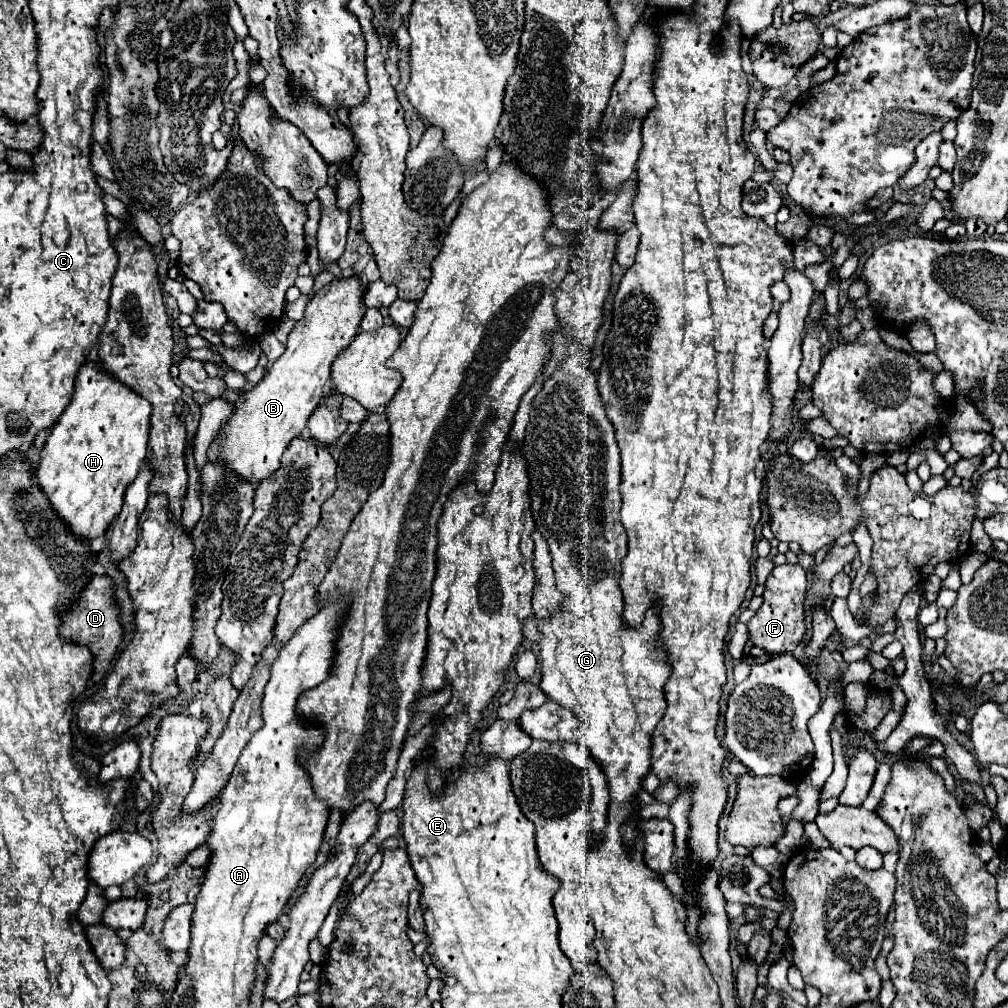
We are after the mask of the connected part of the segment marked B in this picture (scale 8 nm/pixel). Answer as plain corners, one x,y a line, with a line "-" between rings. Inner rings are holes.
356,276
336,280
324,286
322,290
318,290
316,296
308,302
304,316
294,324
294,330
288,334
284,354
272,366
268,366
264,378
252,390
244,392
242,402
236,406
234,414
230,416
230,420
224,424
224,428
218,432
216,440
212,442
208,450
208,458
216,460
220,456
222,462
228,468
232,468
232,472
240,474
248,482
260,482
262,478
276,472
276,468
280,468
280,456
284,448
290,444
294,436
302,434
302,430
306,428
308,416
314,412
316,404
324,396
324,386
330,380
330,368
336,354
344,350
358,334
362,312
364,312
362,290
360,290
360,280

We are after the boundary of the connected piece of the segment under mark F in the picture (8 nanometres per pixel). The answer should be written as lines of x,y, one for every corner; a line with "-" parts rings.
784,564
776,566
772,574
768,576
764,584
764,602
752,616
752,620
746,624
750,642
758,648
764,648
770,654
786,654
794,652
806,636
806,612
804,612
804,600
806,600
806,590
808,590
808,580
806,580
806,570
800,564

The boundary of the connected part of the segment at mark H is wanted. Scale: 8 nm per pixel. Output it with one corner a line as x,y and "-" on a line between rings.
86,360
80,368
74,384
74,398
54,424
40,454
40,464
36,466
36,480
40,486
44,486
44,492
48,492
52,508
56,506
60,516
64,516
64,520
68,520
68,524
72,524
80,536
88,536
88,540
94,540
106,532
112,518
122,508
126,486
136,478
140,464
148,456
152,410
146,398
100,368
102,366
98,360

